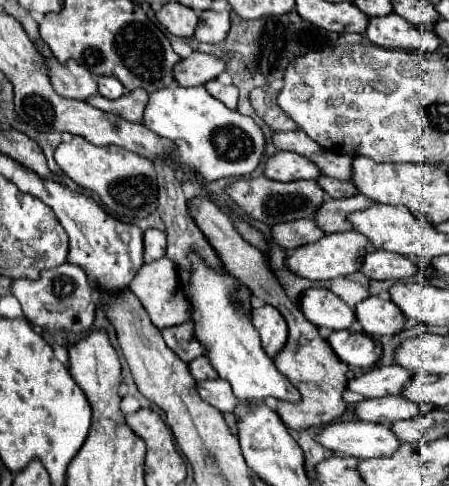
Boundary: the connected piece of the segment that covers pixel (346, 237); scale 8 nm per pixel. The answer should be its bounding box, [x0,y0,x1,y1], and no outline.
[287,230,377,280]

